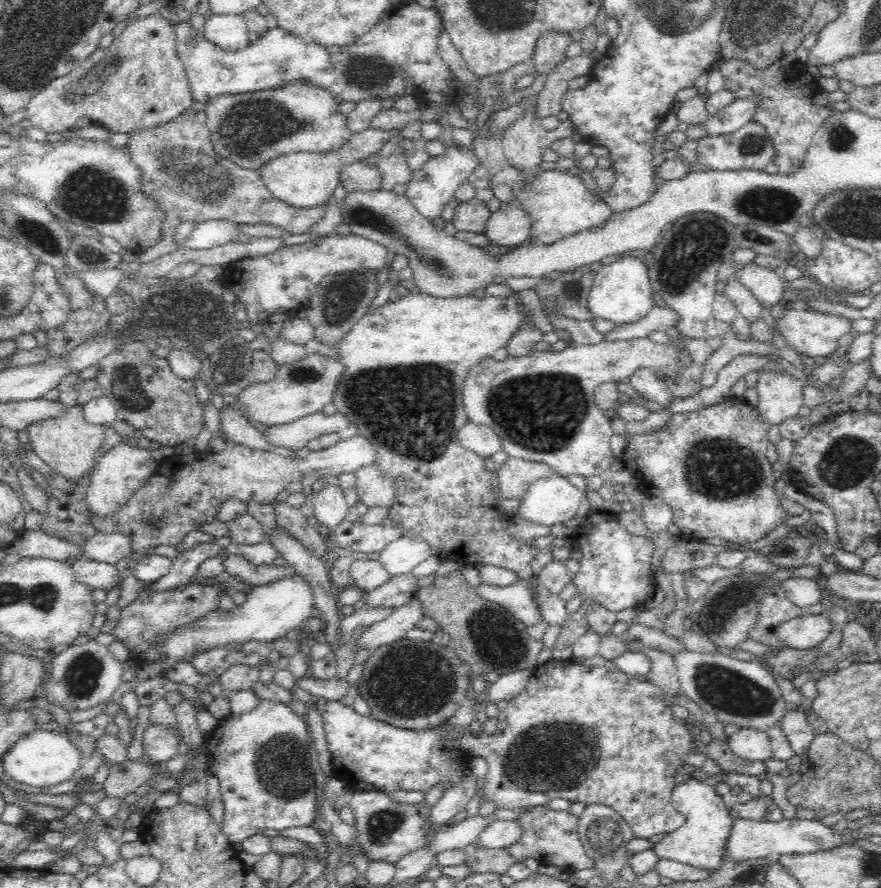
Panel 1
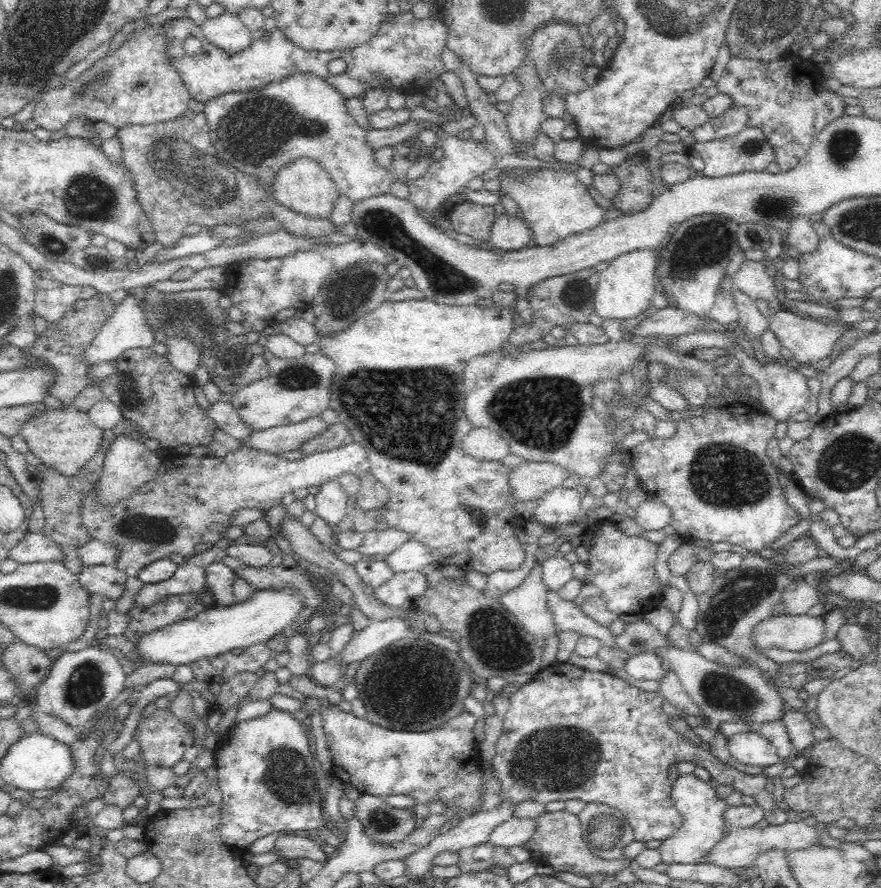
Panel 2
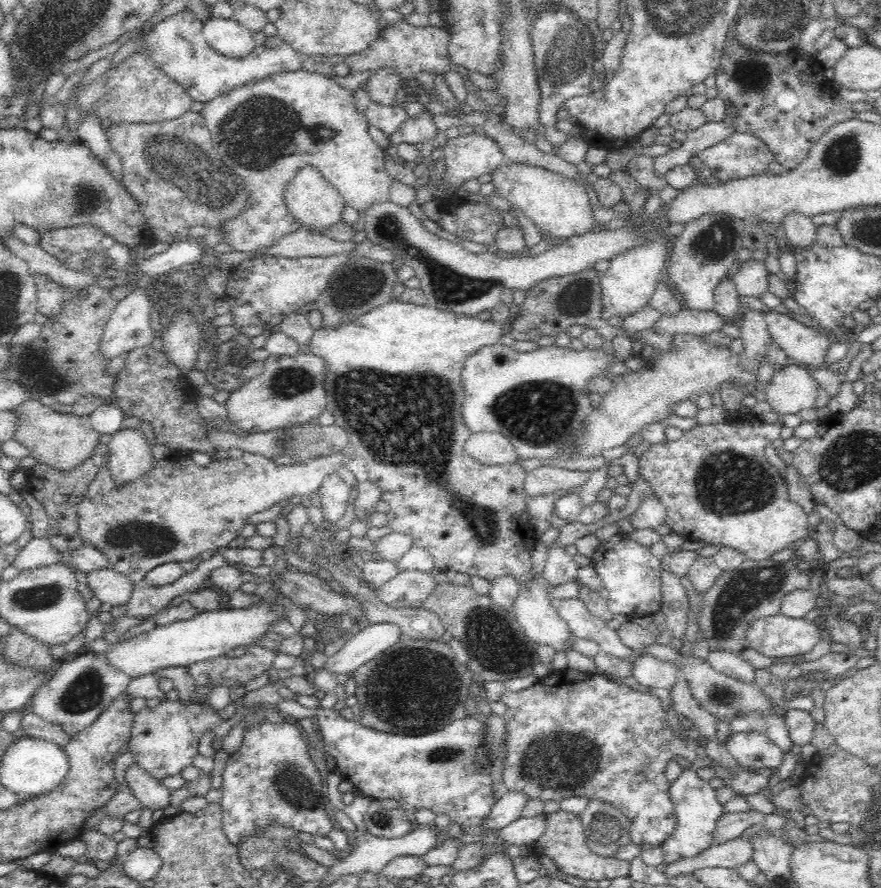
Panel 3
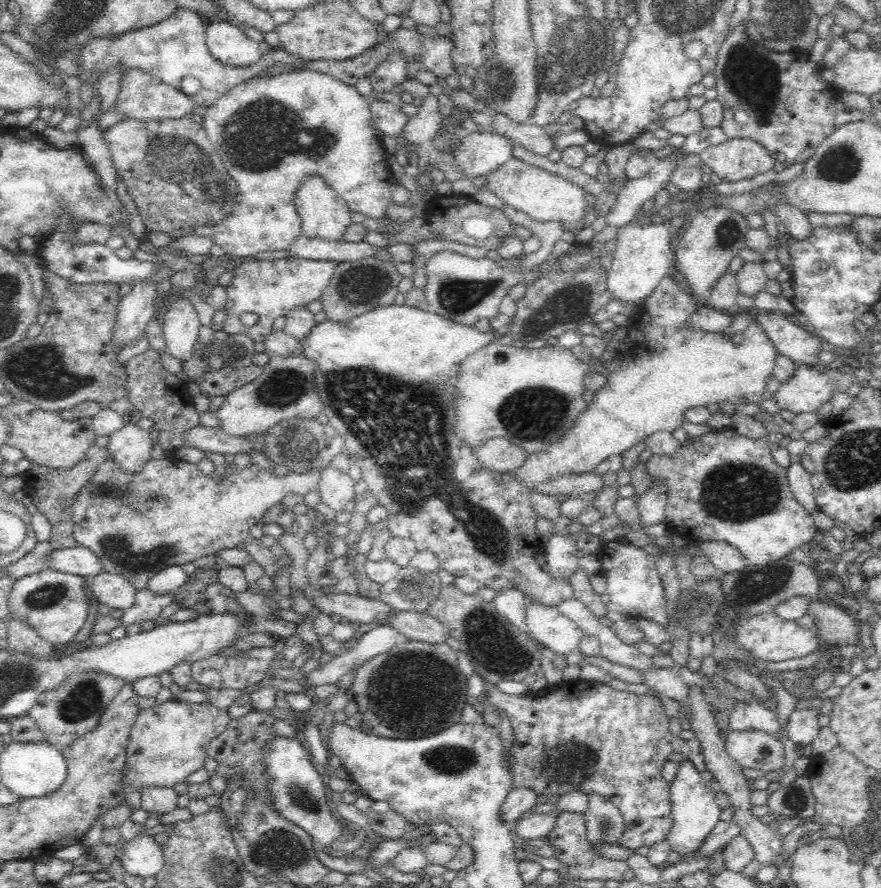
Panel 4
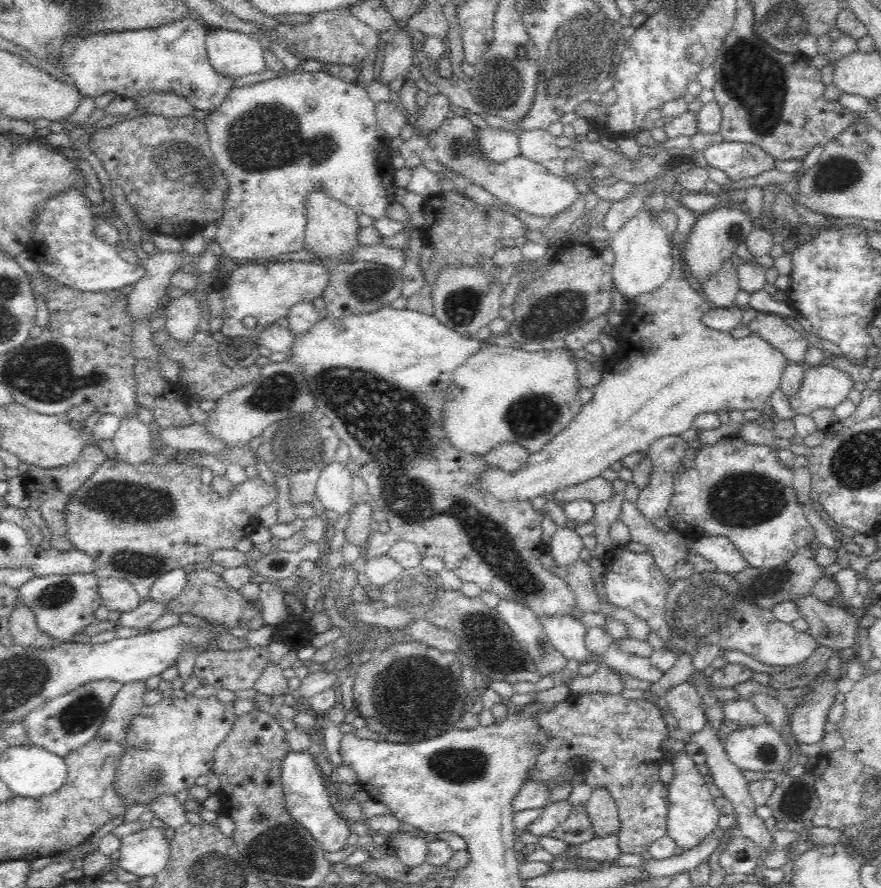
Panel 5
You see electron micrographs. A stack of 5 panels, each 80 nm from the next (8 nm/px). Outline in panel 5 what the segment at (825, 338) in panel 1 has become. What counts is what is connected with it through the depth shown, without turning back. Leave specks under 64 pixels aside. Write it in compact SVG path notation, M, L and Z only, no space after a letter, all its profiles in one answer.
M761 313L758 318L745 326L751 332L768 341L779 350L789 362L801 364L808 348L807 338L793 330L779 315Z

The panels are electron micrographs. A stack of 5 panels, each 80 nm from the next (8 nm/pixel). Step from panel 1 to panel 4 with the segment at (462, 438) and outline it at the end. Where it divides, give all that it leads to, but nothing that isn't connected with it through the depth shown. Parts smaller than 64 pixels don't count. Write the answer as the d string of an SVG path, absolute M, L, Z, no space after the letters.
M505 438L487 440L483 447L472 451L484 467L499 474L512 474L524 465L528 456L521 446Z

